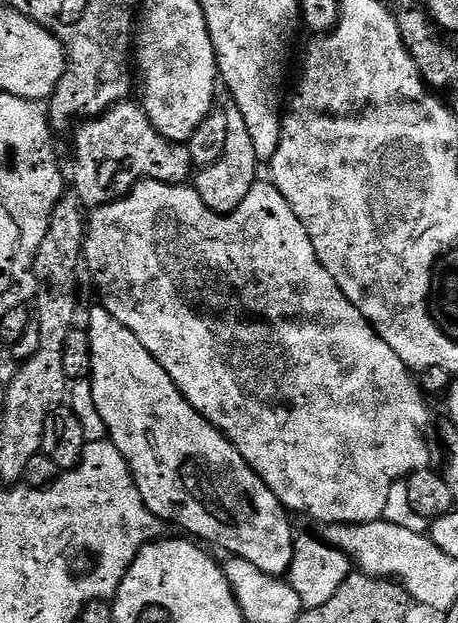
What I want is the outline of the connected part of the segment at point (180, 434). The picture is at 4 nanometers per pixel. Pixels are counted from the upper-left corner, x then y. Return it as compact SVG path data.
M97 305L97 308L90 313L87 330L89 332L89 340L91 341L91 357L93 358L91 382L94 391L95 408L98 409L100 416L103 417L103 421L106 422L109 442L117 446L119 453L123 453L123 457L131 469L133 480L139 489L139 493L143 497L143 501L147 505L147 509L151 509L151 513L155 513L157 519L162 521L168 521L168 519L170 519L171 522L178 523L183 530L190 531L190 533L185 532L190 536L198 535L198 537L193 537L196 537L198 540L206 539L206 541L201 540L206 544L214 543L215 546L222 547L223 550L227 551L225 553L228 553L230 556L245 558L247 561L251 562L252 565L261 569L263 573L276 577L284 576L292 565L295 532L293 533L292 525L285 520L285 515L287 516L286 508L282 507L281 504L277 502L275 493L271 493L268 485L249 468L245 458L233 448L232 443L230 443L216 427L211 426L210 423L185 400L181 395L181 390L173 384L171 377L163 369L163 365L159 365L159 361L155 361L155 357L151 357L151 353L147 353L147 349L143 349L143 345L135 337L135 333L131 333L123 325L119 325L119 321L115 321L115 317L111 317L111 313L106 311L104 306Z

